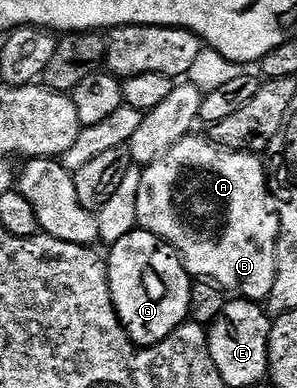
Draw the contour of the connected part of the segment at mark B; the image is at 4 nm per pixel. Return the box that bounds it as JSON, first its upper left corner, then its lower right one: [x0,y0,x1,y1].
[136,216,279,302]

